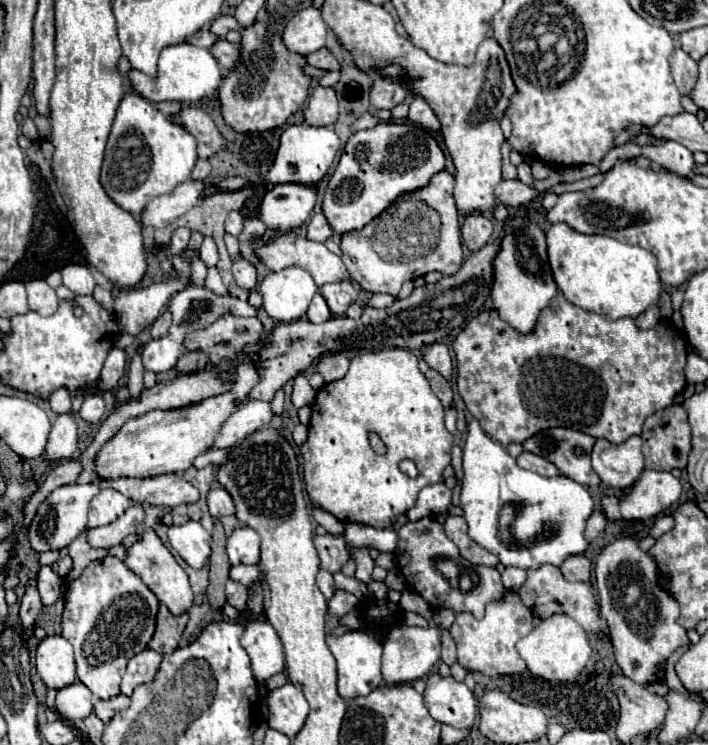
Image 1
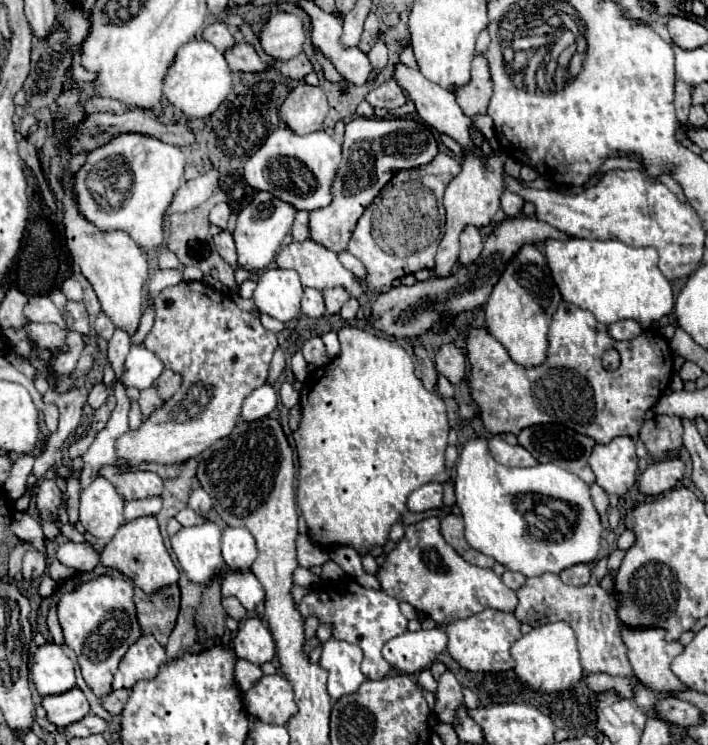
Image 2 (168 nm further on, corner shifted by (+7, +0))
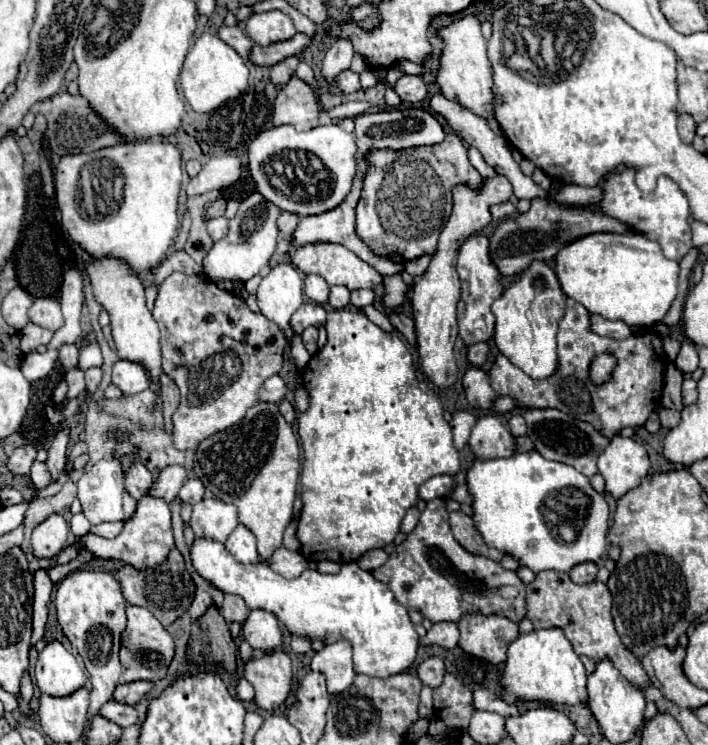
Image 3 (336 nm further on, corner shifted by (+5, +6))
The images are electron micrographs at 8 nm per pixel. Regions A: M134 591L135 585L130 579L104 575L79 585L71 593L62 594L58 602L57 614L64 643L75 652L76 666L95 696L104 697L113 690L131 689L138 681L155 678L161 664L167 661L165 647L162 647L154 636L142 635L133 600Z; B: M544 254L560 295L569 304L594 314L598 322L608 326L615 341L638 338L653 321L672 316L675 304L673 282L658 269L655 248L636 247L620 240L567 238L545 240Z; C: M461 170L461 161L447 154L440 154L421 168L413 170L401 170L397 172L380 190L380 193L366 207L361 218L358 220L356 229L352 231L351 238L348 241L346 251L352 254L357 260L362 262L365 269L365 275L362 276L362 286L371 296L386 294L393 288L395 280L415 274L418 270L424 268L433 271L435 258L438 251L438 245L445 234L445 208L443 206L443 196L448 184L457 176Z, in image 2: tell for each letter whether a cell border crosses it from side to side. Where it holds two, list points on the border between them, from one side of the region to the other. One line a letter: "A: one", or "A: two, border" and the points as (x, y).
A: two, border (142, 635), (119, 661), (111, 681), (113, 689)
B: two, border (608, 326), (614, 321), (631, 318), (635, 319), (644, 329)
C: one

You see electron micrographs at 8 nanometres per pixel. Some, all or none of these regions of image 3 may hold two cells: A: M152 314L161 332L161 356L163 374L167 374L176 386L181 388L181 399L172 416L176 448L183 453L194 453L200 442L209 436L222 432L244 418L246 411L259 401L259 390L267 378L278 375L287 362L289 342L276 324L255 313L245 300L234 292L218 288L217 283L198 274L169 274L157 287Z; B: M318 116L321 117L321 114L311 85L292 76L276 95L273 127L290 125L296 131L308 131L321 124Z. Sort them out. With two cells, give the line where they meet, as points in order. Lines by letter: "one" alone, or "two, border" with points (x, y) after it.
A: one
B: one

